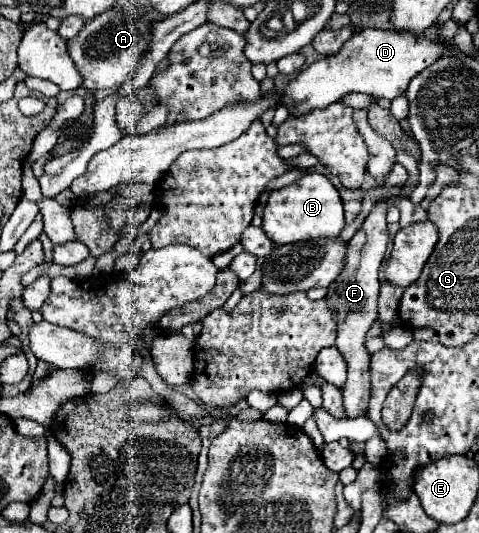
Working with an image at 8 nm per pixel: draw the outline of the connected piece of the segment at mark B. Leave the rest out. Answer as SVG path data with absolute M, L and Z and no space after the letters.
M306 173L292 185L272 191L262 215L262 229L276 245L286 245L316 237L332 239L340 235L342 227L344 227L342 199L336 187L328 181L328 177L320 173Z

